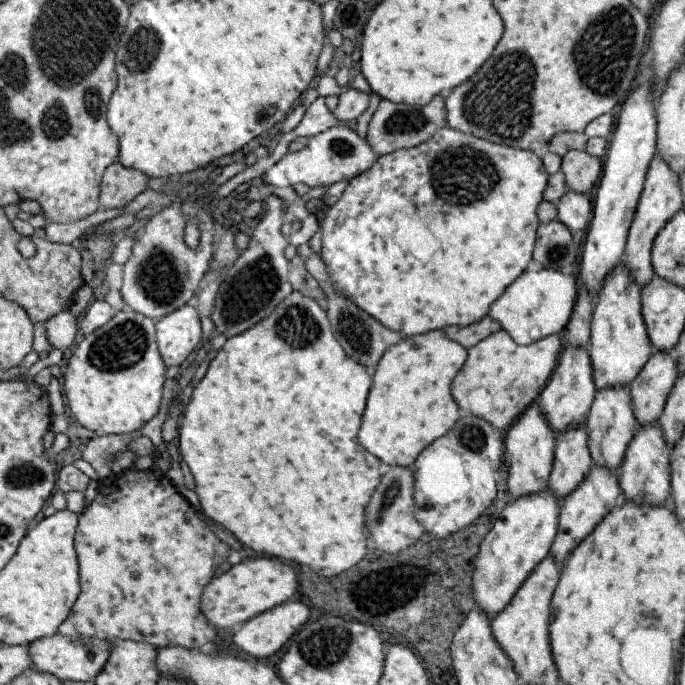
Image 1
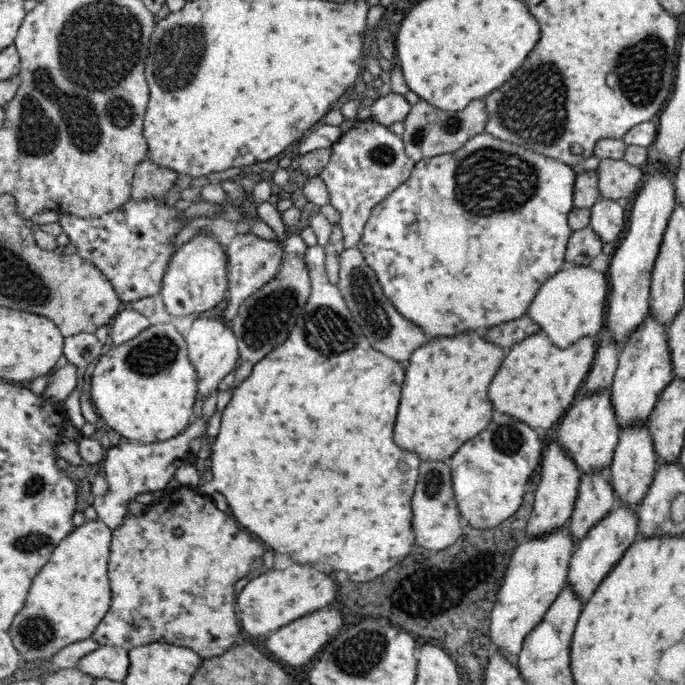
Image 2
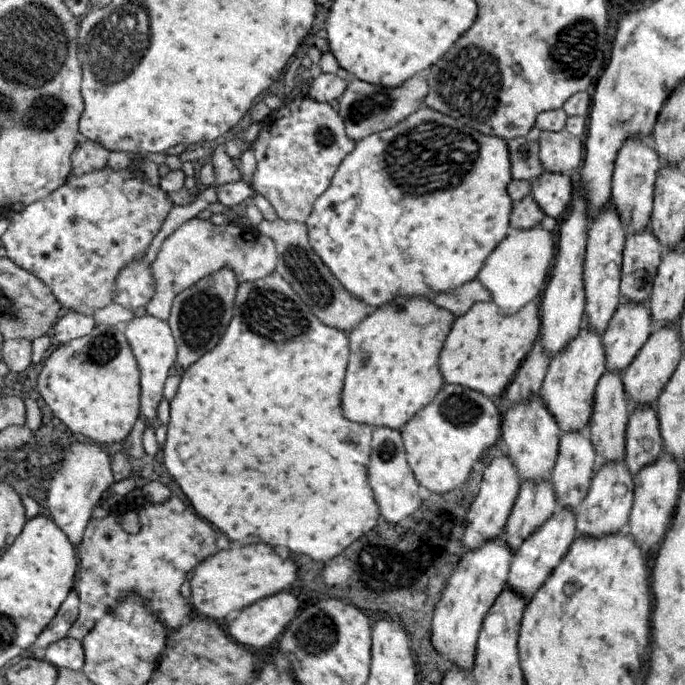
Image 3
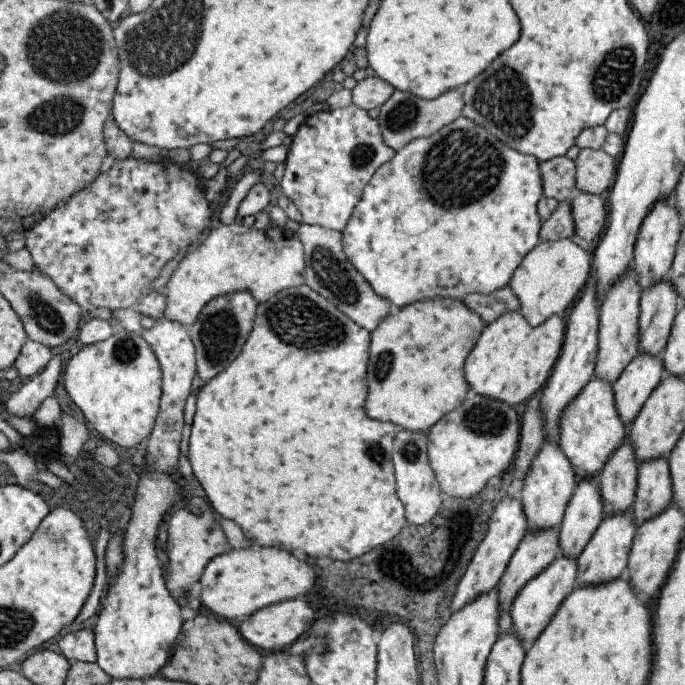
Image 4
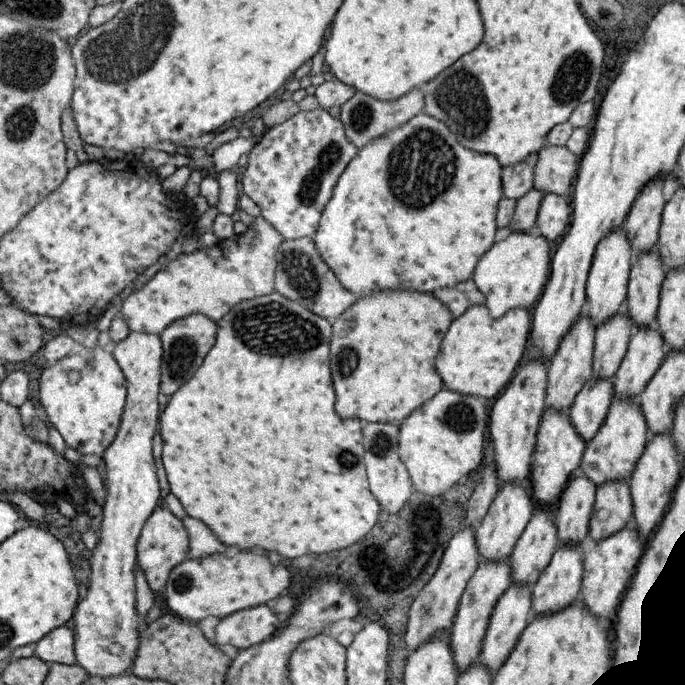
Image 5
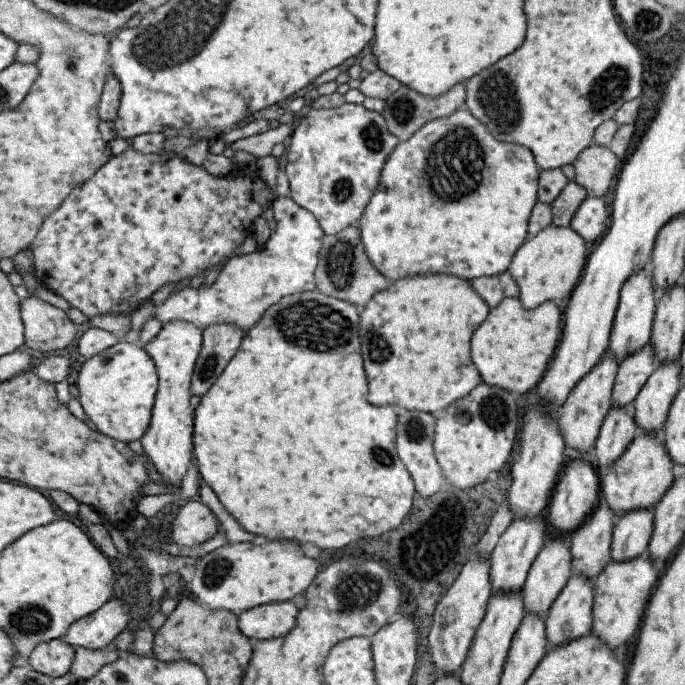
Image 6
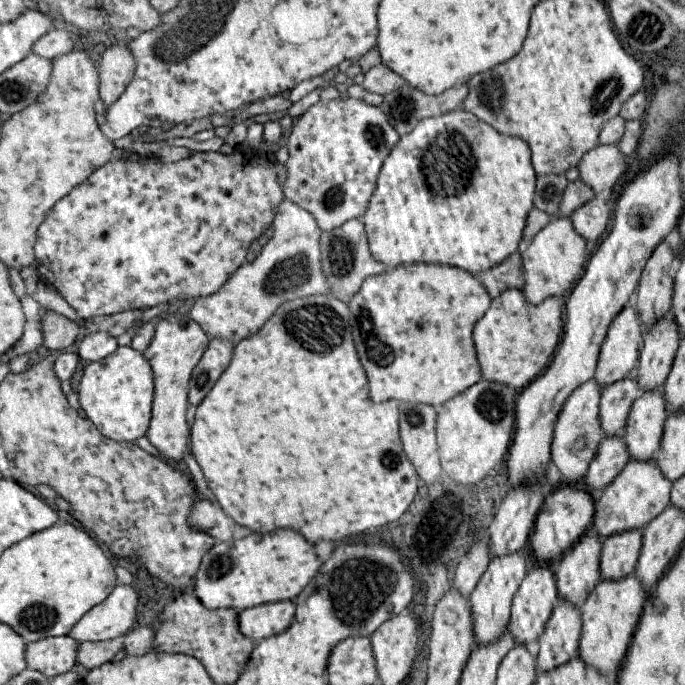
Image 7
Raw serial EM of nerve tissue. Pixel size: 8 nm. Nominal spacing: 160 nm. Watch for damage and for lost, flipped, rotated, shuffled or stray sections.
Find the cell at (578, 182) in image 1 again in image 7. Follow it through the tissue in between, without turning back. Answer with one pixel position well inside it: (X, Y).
(604, 165)

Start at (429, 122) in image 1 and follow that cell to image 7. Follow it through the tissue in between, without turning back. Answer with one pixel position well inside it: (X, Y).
(403, 108)

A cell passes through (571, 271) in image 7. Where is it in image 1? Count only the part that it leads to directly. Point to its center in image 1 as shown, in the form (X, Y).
(540, 303)

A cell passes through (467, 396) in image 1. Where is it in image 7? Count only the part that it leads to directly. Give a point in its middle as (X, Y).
(514, 342)

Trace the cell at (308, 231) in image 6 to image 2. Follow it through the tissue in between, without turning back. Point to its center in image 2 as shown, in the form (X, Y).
(251, 263)

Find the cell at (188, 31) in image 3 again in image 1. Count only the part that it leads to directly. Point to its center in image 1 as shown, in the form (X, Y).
(200, 74)

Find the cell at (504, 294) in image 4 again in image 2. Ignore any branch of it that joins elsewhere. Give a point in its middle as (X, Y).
(506, 336)

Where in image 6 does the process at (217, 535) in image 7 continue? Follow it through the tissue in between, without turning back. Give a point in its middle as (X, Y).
(194, 524)

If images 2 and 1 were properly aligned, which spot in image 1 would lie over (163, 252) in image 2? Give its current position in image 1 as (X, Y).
(131, 244)

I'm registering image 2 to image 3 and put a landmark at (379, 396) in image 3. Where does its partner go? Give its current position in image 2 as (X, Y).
(432, 416)

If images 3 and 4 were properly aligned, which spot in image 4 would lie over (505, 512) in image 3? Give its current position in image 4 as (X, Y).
(521, 529)

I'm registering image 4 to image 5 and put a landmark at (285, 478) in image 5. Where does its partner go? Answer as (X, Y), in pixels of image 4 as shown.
(316, 473)

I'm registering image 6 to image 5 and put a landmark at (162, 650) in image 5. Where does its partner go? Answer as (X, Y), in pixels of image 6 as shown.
(189, 642)

